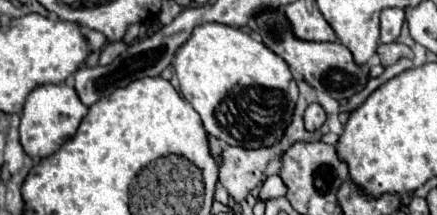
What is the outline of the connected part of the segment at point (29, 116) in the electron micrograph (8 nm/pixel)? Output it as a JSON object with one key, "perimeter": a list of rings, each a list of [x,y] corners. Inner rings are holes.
{"perimeter":[[[65,82],[63,84],[37,86],[29,94],[29,98],[25,102],[25,108],[23,108],[23,114],[21,114],[19,136],[21,136],[23,150],[31,158],[45,158],[45,156],[55,154],[61,148],[61,144],[77,132],[77,128],[79,128],[81,120],[85,118],[87,110],[89,108],[81,102],[75,88],[67,86]]]}

